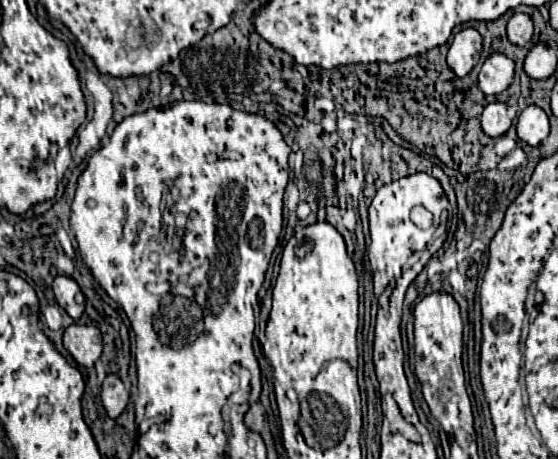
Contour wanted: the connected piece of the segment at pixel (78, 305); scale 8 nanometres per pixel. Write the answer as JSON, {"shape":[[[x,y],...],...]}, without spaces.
{"shape":[[[56,277],[52,283],[54,295],[56,295],[56,303],[72,317],[72,319],[80,319],[84,313],[84,293],[80,291],[80,287],[76,285],[76,281],[72,277]]]}

